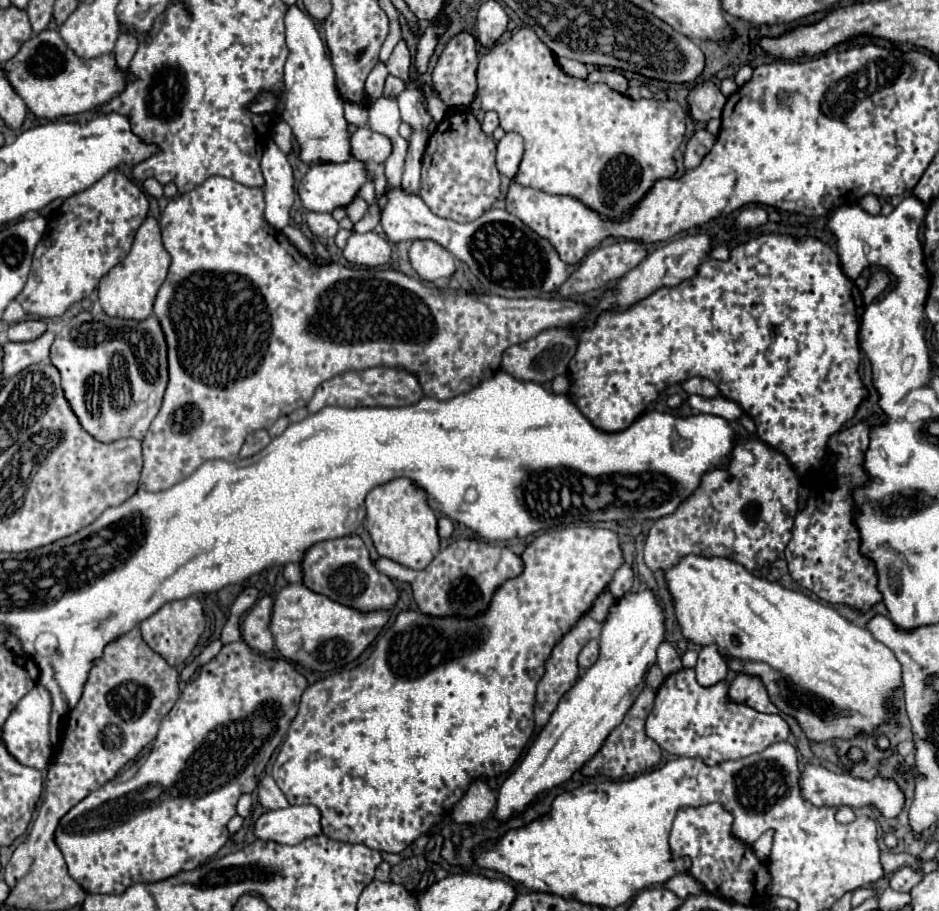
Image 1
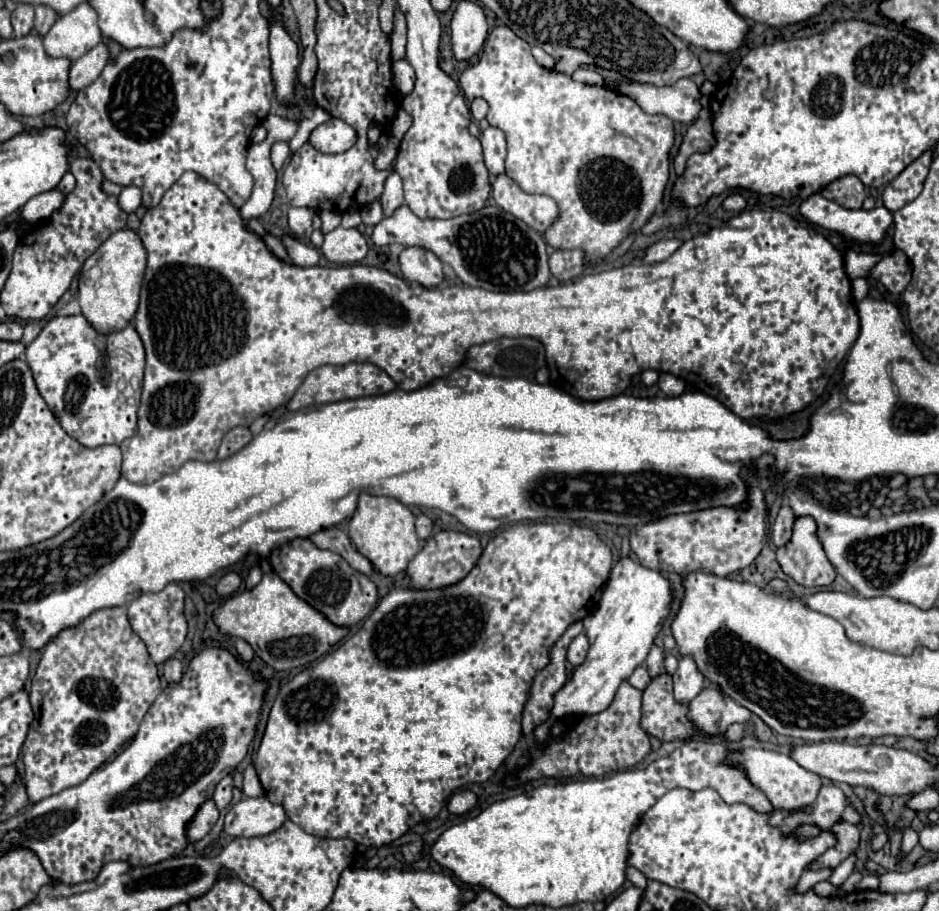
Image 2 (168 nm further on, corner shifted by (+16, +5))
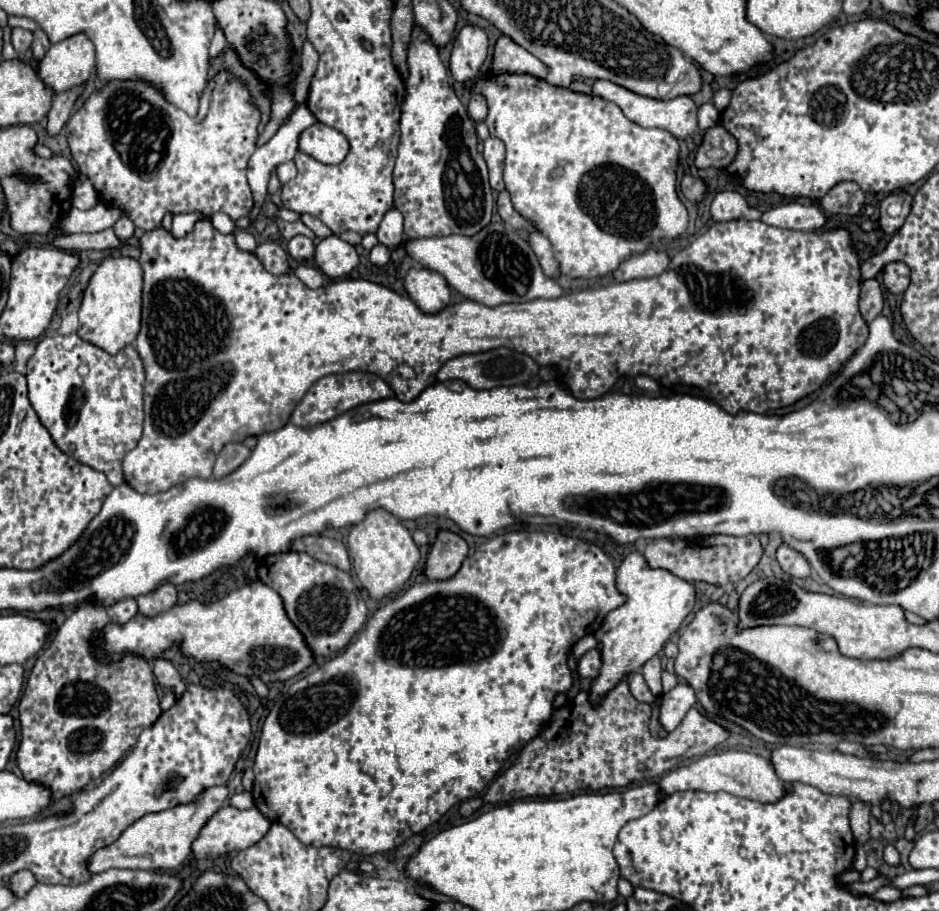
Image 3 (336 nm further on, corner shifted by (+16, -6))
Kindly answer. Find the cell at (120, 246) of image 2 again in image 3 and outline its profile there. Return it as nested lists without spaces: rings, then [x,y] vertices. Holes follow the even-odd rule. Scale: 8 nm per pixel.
[[[130,256],[106,258],[92,274],[84,296],[82,306],[78,310],[80,328],[78,336],[94,346],[106,350],[108,354],[116,354],[124,346],[136,340],[140,330],[140,308],[142,308],[142,266],[138,260]]]

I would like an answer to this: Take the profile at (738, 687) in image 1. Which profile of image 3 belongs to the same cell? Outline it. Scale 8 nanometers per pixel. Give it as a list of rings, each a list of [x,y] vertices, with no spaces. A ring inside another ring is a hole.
[[[622,680],[600,702],[598,708],[590,706],[586,692],[580,692],[572,702],[570,712],[568,708],[554,712],[550,724],[544,726],[542,732],[522,748],[516,762],[492,782],[486,796],[482,800],[466,800],[460,806],[460,814],[470,816],[484,802],[506,804],[526,796],[546,798],[552,794],[560,796],[578,790],[622,788],[644,778],[658,778],[662,772],[676,768],[682,760],[714,750],[730,736],[724,726],[692,708],[680,726],[666,736],[666,740],[656,740],[649,732],[651,713],[649,704],[638,702],[630,694],[628,680]]]

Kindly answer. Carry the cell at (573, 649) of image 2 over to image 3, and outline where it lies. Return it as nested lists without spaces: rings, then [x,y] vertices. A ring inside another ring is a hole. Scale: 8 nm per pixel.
[[[588,650],[582,658],[578,658],[578,674],[582,678],[596,678],[598,670],[600,670],[602,662],[600,662],[600,650]]]

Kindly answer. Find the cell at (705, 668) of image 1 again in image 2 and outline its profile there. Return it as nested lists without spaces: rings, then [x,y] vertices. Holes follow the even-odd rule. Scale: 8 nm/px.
[[[682,657],[676,673],[672,675],[674,679],[674,699],[682,705],[690,703],[704,685],[704,675],[696,669],[696,663],[692,657]]]

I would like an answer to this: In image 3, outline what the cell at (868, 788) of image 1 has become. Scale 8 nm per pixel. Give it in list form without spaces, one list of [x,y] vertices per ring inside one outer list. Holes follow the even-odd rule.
[[[726,750],[720,754],[710,754],[700,760],[690,762],[688,766],[680,766],[672,770],[670,774],[664,774],[660,778],[660,788],[664,794],[674,794],[678,790],[702,790],[702,792],[728,792],[734,796],[744,796],[748,800],[760,800],[762,804],[774,804],[784,796],[784,788],[788,784],[772,772],[772,764],[768,764],[766,758],[752,754],[752,752],[742,752],[742,750]]]

